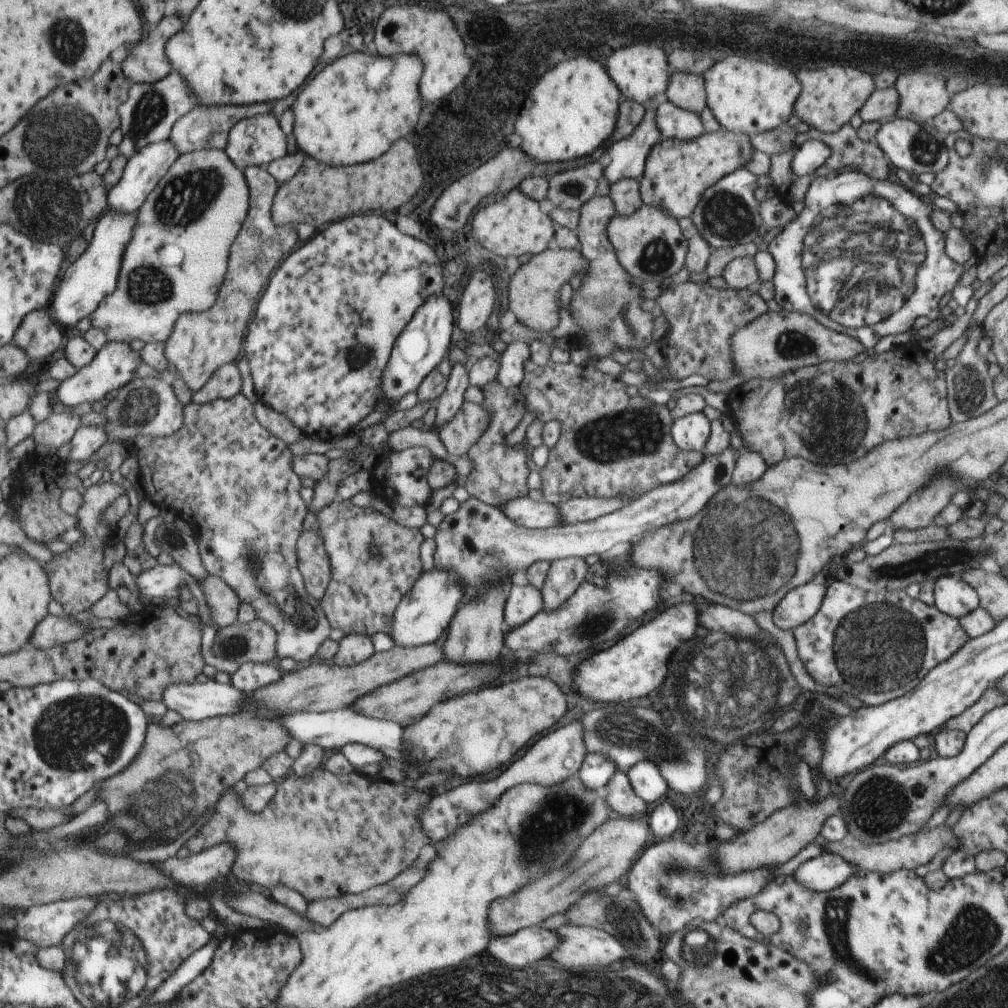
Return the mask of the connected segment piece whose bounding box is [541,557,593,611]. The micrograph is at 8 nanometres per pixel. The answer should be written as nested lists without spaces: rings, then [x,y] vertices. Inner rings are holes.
[[[566,557],[552,561],[541,588],[545,600],[543,611],[558,608],[558,605],[570,598],[584,582],[586,572],[591,569],[593,568],[589,567],[582,557]]]

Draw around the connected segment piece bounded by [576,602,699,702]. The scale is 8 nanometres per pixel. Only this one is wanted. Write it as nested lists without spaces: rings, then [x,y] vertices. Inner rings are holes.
[[[676,604],[666,608],[648,624],[640,626],[636,634],[618,642],[616,646],[596,652],[576,668],[576,692],[596,702],[626,702],[632,698],[648,696],[656,690],[668,672],[668,658],[676,644],[694,636],[699,625],[699,611],[694,604]]]

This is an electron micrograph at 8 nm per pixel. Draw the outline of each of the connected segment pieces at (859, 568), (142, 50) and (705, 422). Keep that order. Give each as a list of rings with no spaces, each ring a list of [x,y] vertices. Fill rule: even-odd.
[[[980,535],[973,539],[956,540],[946,538],[944,540],[930,540],[921,543],[894,543],[877,555],[868,555],[864,560],[857,563],[845,563],[836,573],[836,578],[850,583],[865,591],[893,591],[905,589],[914,582],[921,583],[923,580],[935,581],[944,575],[956,575],[962,578],[963,574],[970,569],[980,569],[980,564],[986,560],[989,554],[989,544],[985,541],[986,535]]]
[[[178,14],[165,16],[151,28],[148,38],[130,49],[124,61],[125,73],[136,83],[155,83],[172,73],[174,63],[168,56],[169,40],[185,27],[185,20]]]
[[[702,411],[676,417],[673,437],[685,451],[704,451],[710,434],[710,420]]]

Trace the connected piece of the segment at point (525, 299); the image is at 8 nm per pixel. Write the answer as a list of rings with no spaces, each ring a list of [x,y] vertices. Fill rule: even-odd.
[[[555,246],[552,250],[545,250],[542,254],[532,255],[529,262],[525,265],[518,265],[517,269],[511,276],[509,285],[509,310],[511,310],[517,317],[517,320],[527,327],[531,327],[535,331],[548,334],[552,328],[558,326],[560,322],[560,315],[558,315],[558,299],[560,288],[569,282],[572,276],[576,274],[586,274],[589,269],[589,262],[587,258],[576,249],[561,249]]]

